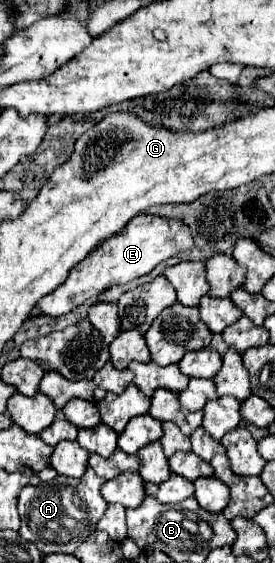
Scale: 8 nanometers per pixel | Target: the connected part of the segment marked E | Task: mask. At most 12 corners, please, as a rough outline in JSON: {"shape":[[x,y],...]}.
{"shape":[[141,213],[37,307],[51,317],[193,249],[185,221]]}

